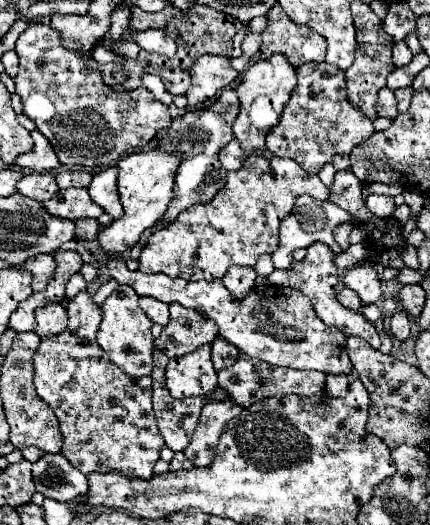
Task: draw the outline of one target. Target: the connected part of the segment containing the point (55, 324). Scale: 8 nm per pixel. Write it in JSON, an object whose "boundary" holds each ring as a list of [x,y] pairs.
{"boundary":[[[48,302],[46,306],[36,310],[36,322],[38,322],[38,326],[34,328],[34,332],[40,334],[42,338],[64,332],[64,328],[68,324],[66,306],[60,302]]]}

